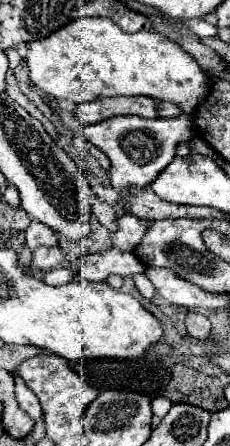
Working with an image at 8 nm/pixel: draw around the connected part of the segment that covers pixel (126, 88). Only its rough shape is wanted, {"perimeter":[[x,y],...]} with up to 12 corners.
{"perimeter":[[76,19],[26,43],[32,83],[76,105],[150,95],[194,115],[212,91],[156,31]]}

